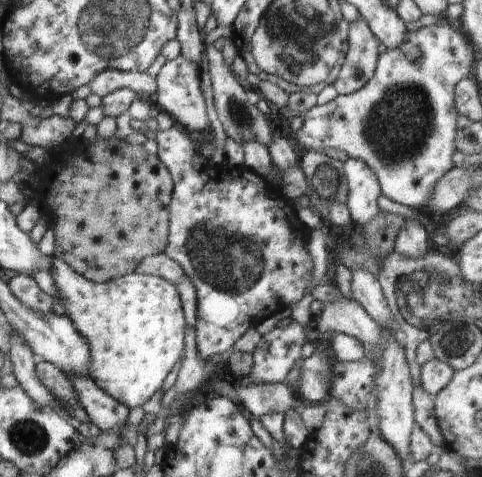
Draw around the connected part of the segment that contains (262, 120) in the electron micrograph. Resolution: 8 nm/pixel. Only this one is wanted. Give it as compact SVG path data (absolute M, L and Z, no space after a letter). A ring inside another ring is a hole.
M208 44L204 53L210 62L209 72L212 79L212 92L214 92L214 106L216 106L218 118L224 127L226 135L237 143L240 142L240 145L243 145L244 142L258 140L264 146L270 146L273 134L273 131L269 128L270 123L256 106L248 102L246 97L247 86L241 83L230 71L231 68L225 63L222 52L217 50L213 44Z

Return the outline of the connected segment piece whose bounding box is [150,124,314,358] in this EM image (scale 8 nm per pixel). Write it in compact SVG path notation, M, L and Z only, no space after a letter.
M175 124L168 130L158 128L150 136L156 140L157 156L174 182L168 246L164 253L182 266L186 277L196 286L196 346L200 358L211 358L231 350L251 326L304 298L314 267L307 248L312 230L298 219L298 204L245 165L230 166L227 161L194 168L196 146L180 126Z

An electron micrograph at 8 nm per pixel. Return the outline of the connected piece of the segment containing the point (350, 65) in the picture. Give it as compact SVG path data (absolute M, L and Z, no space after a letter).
M362 18L348 28L348 52L342 57L344 64L333 84L338 95L361 90L374 76L379 56L379 41Z

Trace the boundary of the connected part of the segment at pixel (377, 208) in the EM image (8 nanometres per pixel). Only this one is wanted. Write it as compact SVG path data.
M350 157L342 166L348 182L346 207L353 223L359 228L364 228L382 210L382 204L379 203L383 197L380 184L372 170L362 160Z

